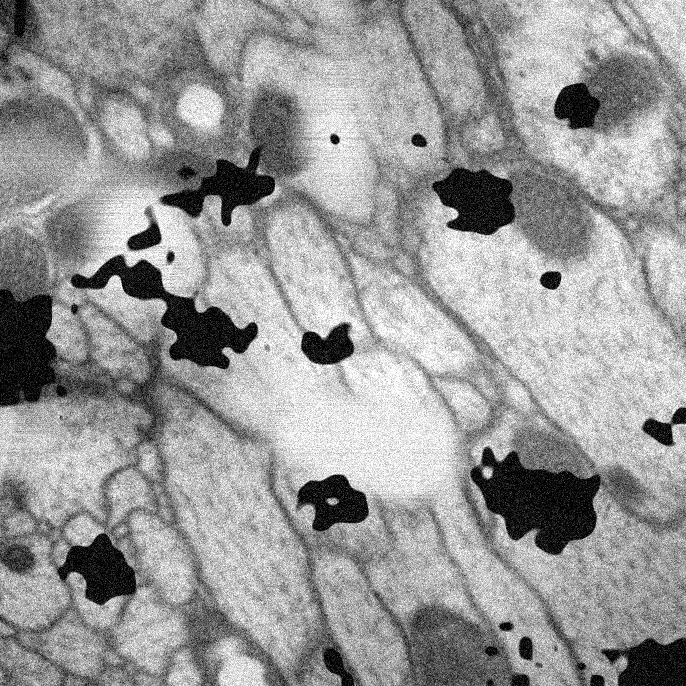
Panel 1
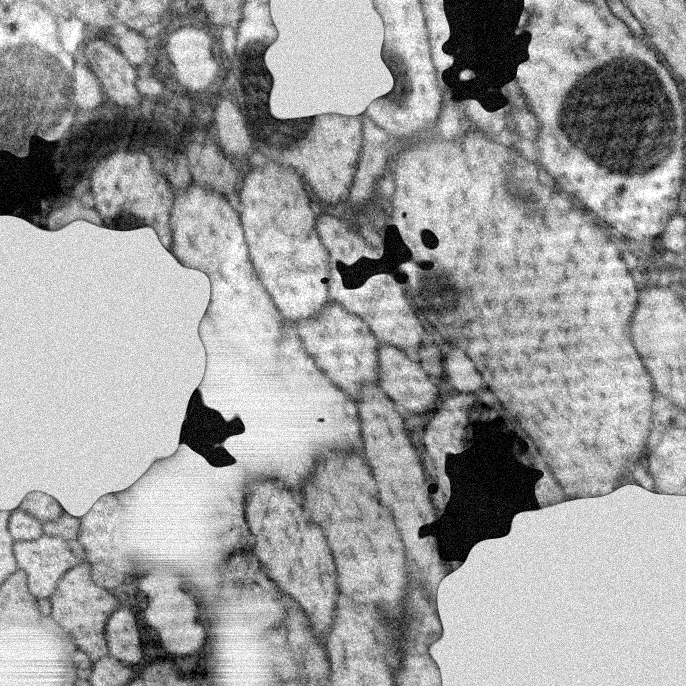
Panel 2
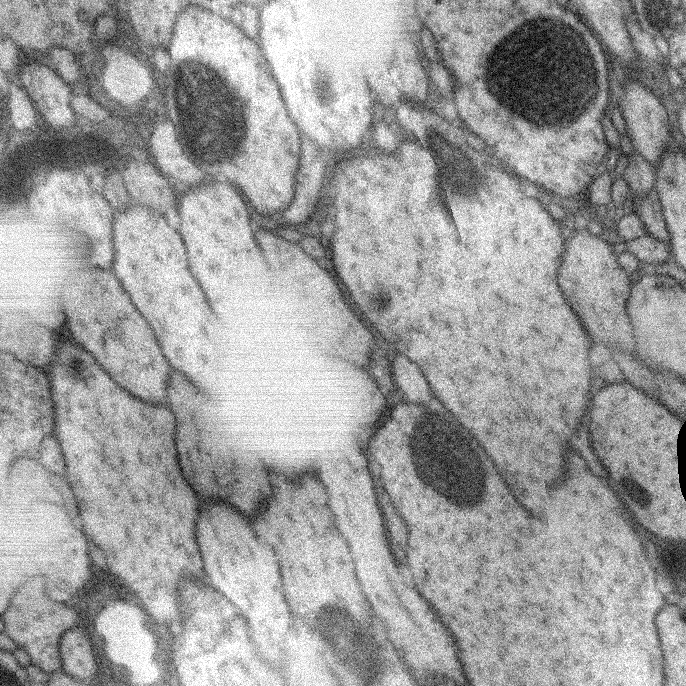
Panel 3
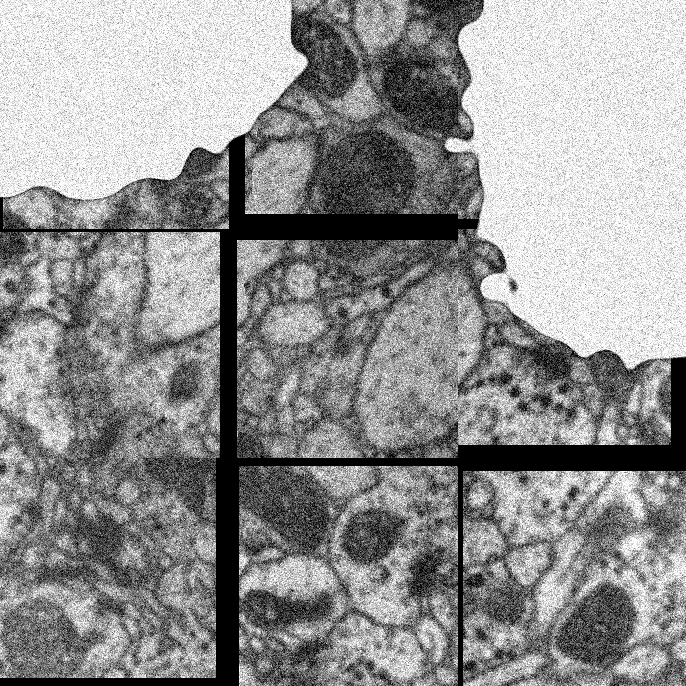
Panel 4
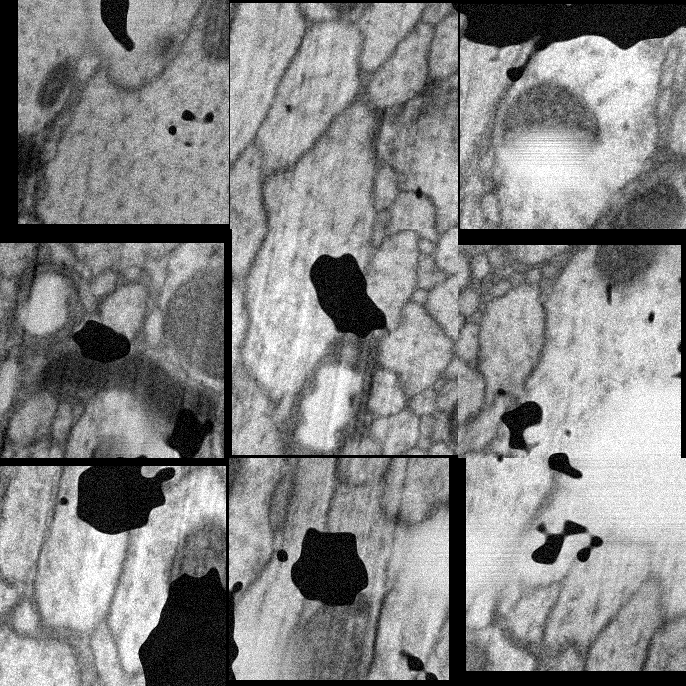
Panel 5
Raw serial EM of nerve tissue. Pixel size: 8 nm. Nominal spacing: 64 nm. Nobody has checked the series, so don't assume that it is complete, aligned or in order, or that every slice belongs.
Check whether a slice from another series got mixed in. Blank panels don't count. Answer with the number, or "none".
4

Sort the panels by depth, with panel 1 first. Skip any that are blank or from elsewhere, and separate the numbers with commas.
1, 5, 3, 2

